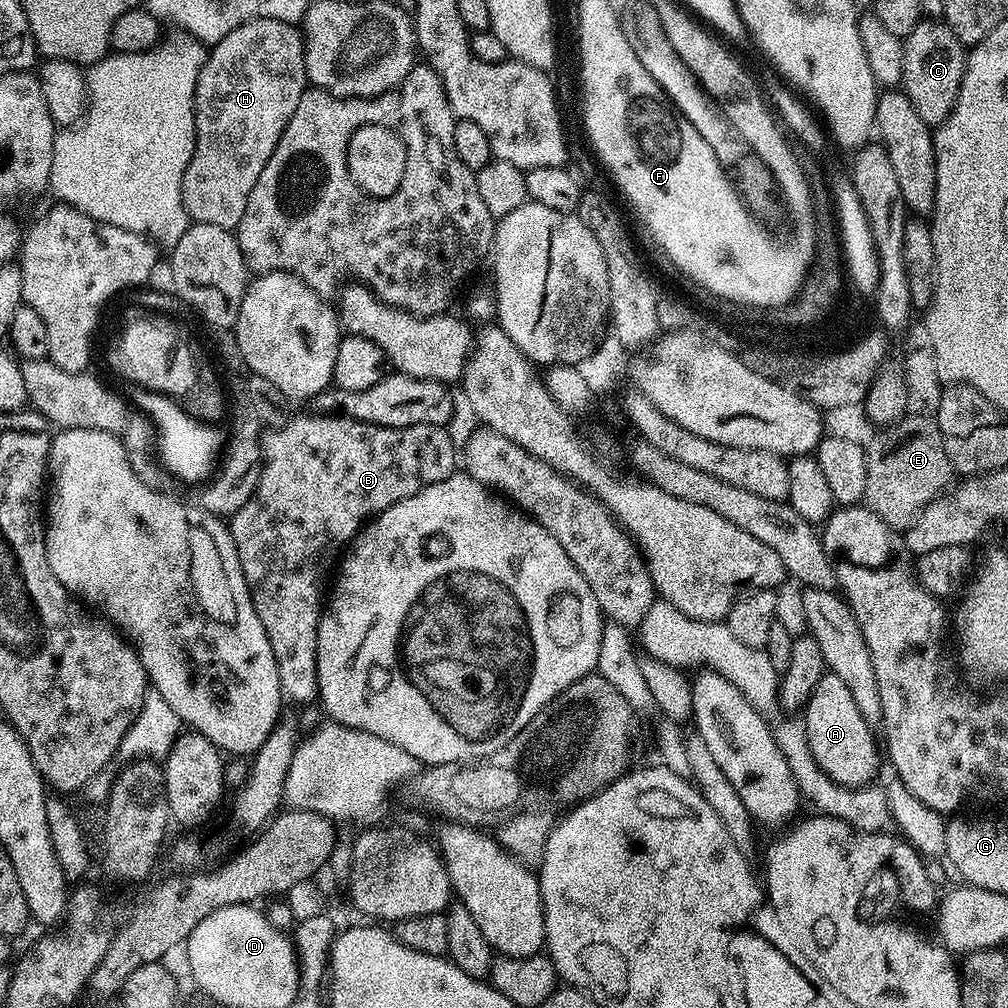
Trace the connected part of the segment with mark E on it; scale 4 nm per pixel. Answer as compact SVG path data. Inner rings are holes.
M905 414L896 423L877 431L880 433L866 448L866 494L863 503L894 530L907 528L931 500L951 485L948 483L954 477L954 469L935 419L931 415L912 415Z

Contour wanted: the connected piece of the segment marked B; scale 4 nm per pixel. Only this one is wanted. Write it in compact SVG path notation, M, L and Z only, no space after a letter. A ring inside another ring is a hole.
M307 414L308 416L293 415L286 426L281 428L268 428L264 437L259 437L260 455L264 461L264 468L260 472L260 481L256 493L248 499L246 506L238 509L230 518L230 531L232 541L238 550L238 562L242 566L242 574L246 578L248 593L252 599L254 610L258 614L258 622L262 622L262 630L266 630L266 638L270 638L270 650L274 650L274 662L278 666L278 682L281 693L288 696L300 706L317 699L320 694L318 686L318 670L316 669L316 647L318 646L318 626L320 614L326 604L326 585L330 580L330 573L334 565L341 559L340 547L351 545L356 533L368 523L369 520L385 512L390 506L402 502L402 498L410 498L418 494L426 486L434 482L442 482L446 477L453 475L458 468L458 444L452 441L447 427L438 424L419 424L405 428L383 428L377 424L367 424L349 416L335 414Z

